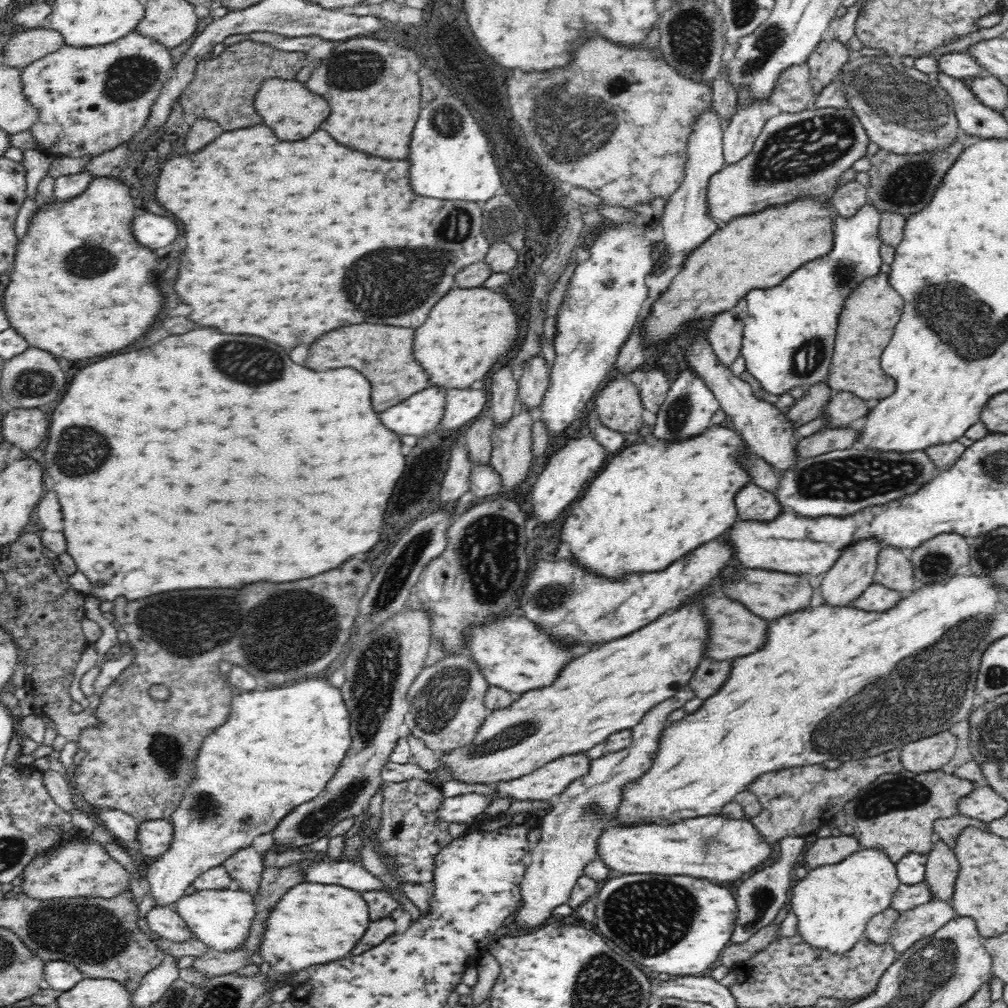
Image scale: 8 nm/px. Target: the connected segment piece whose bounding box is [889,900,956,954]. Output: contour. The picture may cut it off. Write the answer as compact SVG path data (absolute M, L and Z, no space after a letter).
M932 900L901 912L889 933L889 944L900 954L911 950L916 942L928 938L953 919L955 908L946 901Z

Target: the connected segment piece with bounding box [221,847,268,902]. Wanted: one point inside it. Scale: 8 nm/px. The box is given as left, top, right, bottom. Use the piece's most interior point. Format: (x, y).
(246, 866)

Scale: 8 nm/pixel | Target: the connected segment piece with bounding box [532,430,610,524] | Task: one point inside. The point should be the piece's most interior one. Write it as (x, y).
(570, 469)

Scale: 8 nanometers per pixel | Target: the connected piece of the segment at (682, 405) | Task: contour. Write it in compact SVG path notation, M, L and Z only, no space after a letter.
M685 371L678 375L674 383L668 389L665 401L656 414L656 422L650 433L658 440L676 444L678 440L686 440L692 436L698 436L712 426L712 416L720 410L720 403L714 397L712 391L706 387L704 381L691 371Z

